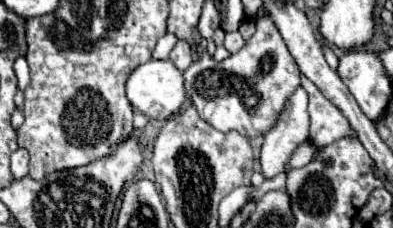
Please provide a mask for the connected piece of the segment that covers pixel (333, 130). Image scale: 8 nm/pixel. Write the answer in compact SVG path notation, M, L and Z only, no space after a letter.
M302 77L302 87L308 91L308 113L310 113L310 141L316 147L334 143L336 139L342 139L344 135L356 137L350 123L344 119L344 115L320 93L320 89Z

